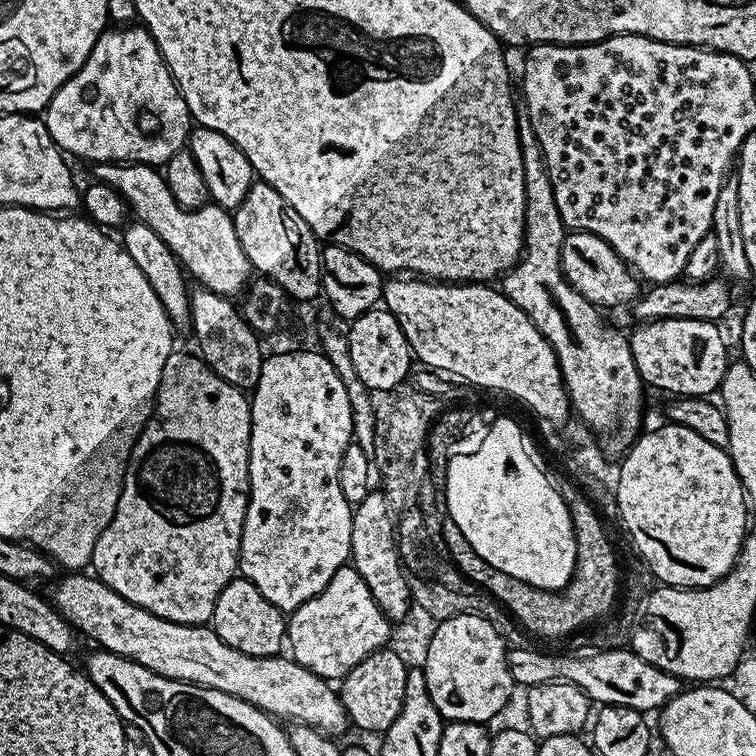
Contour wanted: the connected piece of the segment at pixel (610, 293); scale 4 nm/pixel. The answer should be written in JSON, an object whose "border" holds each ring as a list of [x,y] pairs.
{"border":[[[572,230],[565,235],[560,269],[570,286],[601,310],[616,308],[619,304],[631,305],[642,288],[641,281],[624,259],[605,240],[589,232]]]}

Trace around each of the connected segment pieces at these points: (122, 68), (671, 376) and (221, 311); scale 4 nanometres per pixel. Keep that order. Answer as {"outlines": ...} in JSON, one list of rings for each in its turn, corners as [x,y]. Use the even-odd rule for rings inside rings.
{"outlines":[[[[112,26],[101,32],[86,62],[54,94],[42,119],[61,152],[96,164],[163,166],[177,150],[185,147],[190,131],[186,102],[154,38],[143,26]]],[[[670,318],[669,320],[649,320],[639,325],[636,333],[631,333],[630,343],[638,374],[649,389],[661,388],[677,396],[711,397],[717,391],[730,363],[728,348],[724,345],[724,336],[720,333],[721,325],[710,320],[687,320]]],[[[196,286],[191,289],[190,310],[192,311],[191,335],[200,339],[199,355],[218,378],[230,382],[230,386],[241,390],[255,389],[258,374],[262,374],[265,349],[260,349],[261,337],[246,322],[243,311],[236,308],[231,299],[214,294],[208,288]]]]}

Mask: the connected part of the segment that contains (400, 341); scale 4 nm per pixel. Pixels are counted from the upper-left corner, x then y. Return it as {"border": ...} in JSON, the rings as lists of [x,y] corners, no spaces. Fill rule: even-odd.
{"border":[[[371,308],[357,320],[351,321],[348,325],[348,341],[350,362],[354,362],[354,371],[373,393],[387,394],[409,379],[414,368],[412,348],[408,345],[408,339],[398,318],[390,314],[387,308]]]}

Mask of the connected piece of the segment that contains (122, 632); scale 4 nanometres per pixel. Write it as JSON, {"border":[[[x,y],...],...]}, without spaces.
{"border":[[[76,570],[71,574],[64,574],[64,577],[61,575],[55,581],[56,589],[53,590],[52,596],[50,595],[50,600],[55,604],[57,612],[72,625],[77,633],[85,632],[96,643],[93,645],[99,646],[103,651],[124,656],[127,660],[138,662],[171,680],[186,680],[190,684],[200,684],[204,688],[222,690],[226,694],[238,697],[239,700],[250,702],[255,708],[261,708],[273,718],[285,716],[286,719],[292,720],[288,722],[308,724],[311,728],[323,732],[325,736],[340,738],[344,731],[349,731],[350,721],[340,701],[339,691],[329,681],[306,670],[297,660],[284,654],[279,656],[242,654],[242,650],[234,650],[234,646],[222,642],[222,638],[218,638],[218,634],[211,627],[198,624],[175,624],[158,618],[150,614],[150,610],[110,590],[110,586],[103,584],[95,575],[83,576],[84,574],[83,571]]]}

